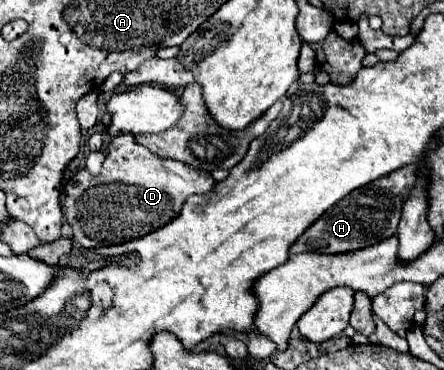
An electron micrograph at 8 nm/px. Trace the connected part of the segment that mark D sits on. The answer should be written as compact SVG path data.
M120 134L108 146L108 156L102 164L100 176L92 178L86 168L78 170L72 180L68 180L64 188L64 214L68 224L74 228L74 240L84 248L100 248L112 246L120 242L128 242L134 238L142 238L152 230L162 228L164 224L172 222L188 196L192 194L206 194L216 186L216 180L206 170L194 170L192 166L176 160L164 160L146 150L144 146L136 144L132 134Z

